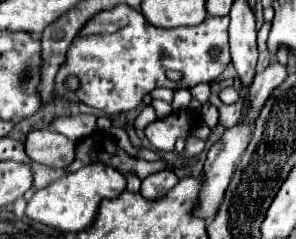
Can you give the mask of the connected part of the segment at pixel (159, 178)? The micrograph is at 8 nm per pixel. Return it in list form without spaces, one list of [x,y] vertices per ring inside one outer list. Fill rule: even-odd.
[[[165,169],[165,171],[159,171],[159,173],[151,173],[149,177],[143,179],[141,183],[141,193],[143,197],[147,199],[159,199],[163,197],[171,187],[177,185],[177,175],[171,171],[171,169]]]

